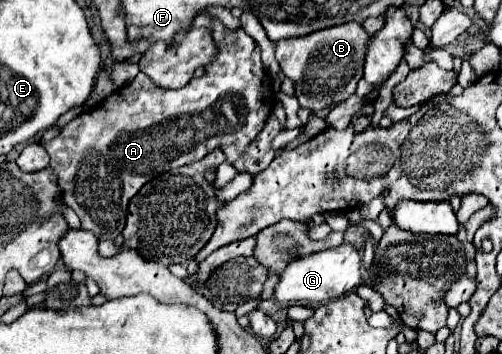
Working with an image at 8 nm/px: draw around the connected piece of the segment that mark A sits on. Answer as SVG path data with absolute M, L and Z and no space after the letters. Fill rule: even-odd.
M213 19L213 41L217 41L217 61L205 67L203 77L193 77L189 85L181 89L163 89L155 85L145 73L139 73L129 83L129 103L127 87L117 89L119 93L111 93L101 101L101 105L95 105L91 111L85 111L83 115L69 121L53 141L43 143L51 155L49 167L59 177L63 201L67 201L67 205L79 215L81 229L91 231L97 239L117 239L125 227L125 215L131 197L147 181L159 177L165 171L199 161L217 147L225 153L227 163L233 163L263 129L273 109L273 95L269 77L259 57L259 45L241 29L225 29L219 19Z

